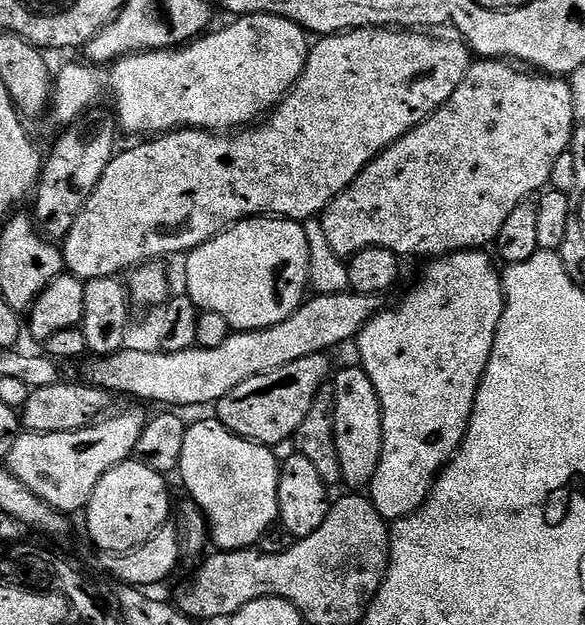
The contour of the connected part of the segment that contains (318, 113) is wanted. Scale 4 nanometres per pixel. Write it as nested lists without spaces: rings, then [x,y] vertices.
[[[362,28],[352,32],[338,32],[336,36],[324,36],[310,45],[301,78],[262,122],[234,134],[208,132],[202,128],[181,128],[144,139],[147,141],[136,148],[127,148],[124,152],[123,149],[116,151],[109,166],[105,166],[105,174],[101,174],[101,182],[97,182],[93,194],[89,194],[89,202],[85,202],[77,222],[73,222],[73,230],[69,230],[69,234],[61,242],[66,271],[84,282],[106,276],[118,277],[123,274],[119,272],[134,270],[144,262],[159,262],[164,259],[162,256],[175,256],[178,252],[186,254],[241,220],[269,215],[304,222],[318,217],[327,209],[333,198],[340,196],[358,178],[369,161],[379,156],[380,152],[384,152],[393,142],[401,139],[409,130],[417,127],[425,117],[431,116],[450,98],[453,90],[461,86],[473,63],[472,53],[462,39],[434,40],[431,36],[434,35],[424,34],[419,30],[394,28]]]

